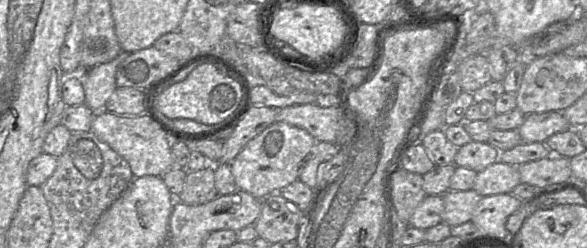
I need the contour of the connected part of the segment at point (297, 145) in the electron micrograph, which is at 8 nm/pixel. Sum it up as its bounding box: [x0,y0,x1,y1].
[230,121,316,199]

